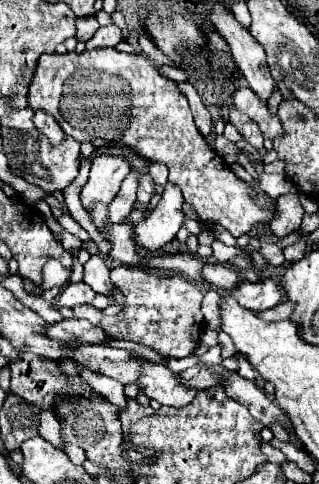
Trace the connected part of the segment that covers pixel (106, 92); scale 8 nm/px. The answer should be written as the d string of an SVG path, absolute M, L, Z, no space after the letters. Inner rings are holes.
M91 49L83 53L51 53L41 55L35 77L29 87L29 107L31 109L45 109L51 113L63 133L67 137L77 139L79 143L91 143L95 149L101 147L129 147L139 157L153 161L153 163L165 163L169 167L169 181L175 183L185 203L189 203L197 215L199 221L221 225L227 229L235 239L241 235L247 235L253 227L259 223L271 223L273 209L269 205L261 207L253 199L257 191L253 191L251 185L237 179L237 175L225 165L225 161L207 145L205 137L199 133L187 97L179 91L177 83L167 79L159 73L159 67L145 55L129 55L121 53L117 49Z

